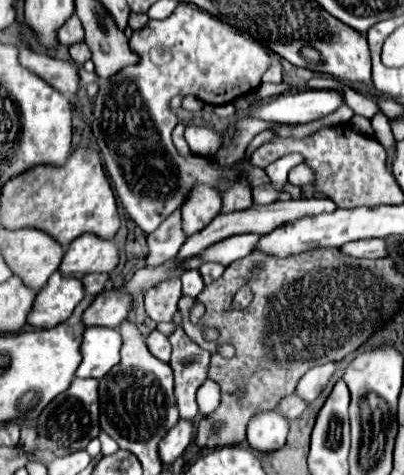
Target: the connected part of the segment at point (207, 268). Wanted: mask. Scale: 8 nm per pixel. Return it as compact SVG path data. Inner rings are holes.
M203 264L201 268L199 268L199 274L201 274L201 278L203 278L203 282L205 284L211 284L213 280L217 280L221 274L223 274L223 266L217 266L217 264Z

